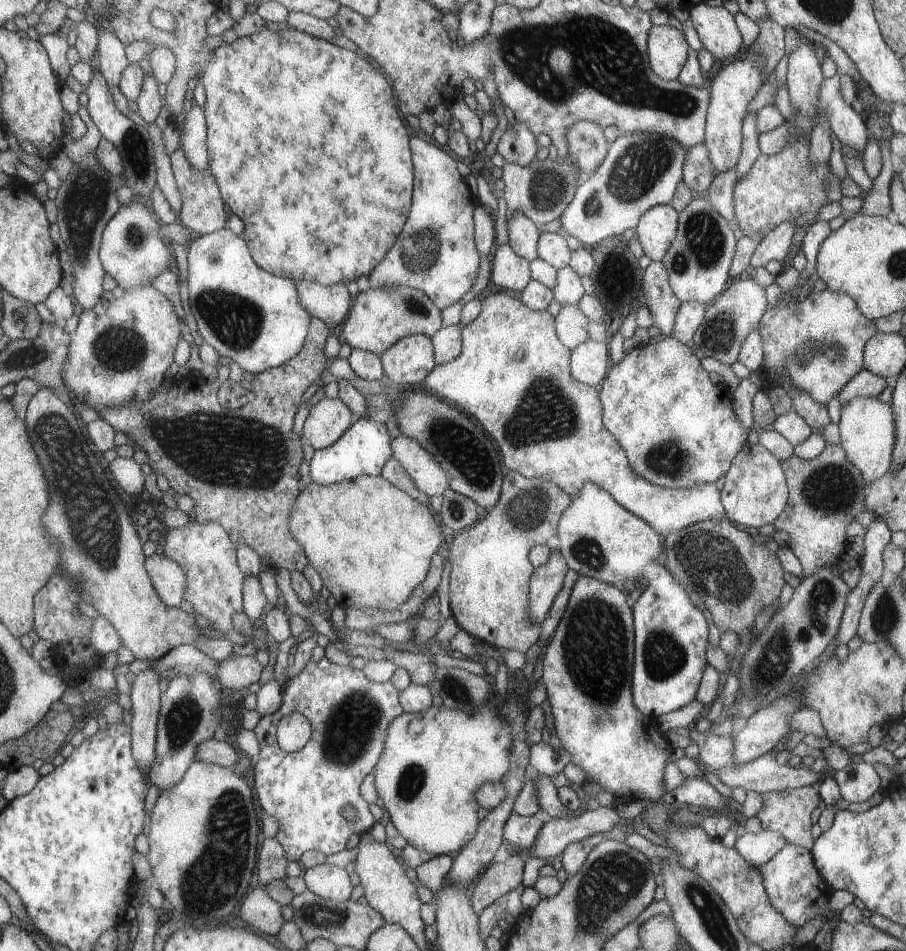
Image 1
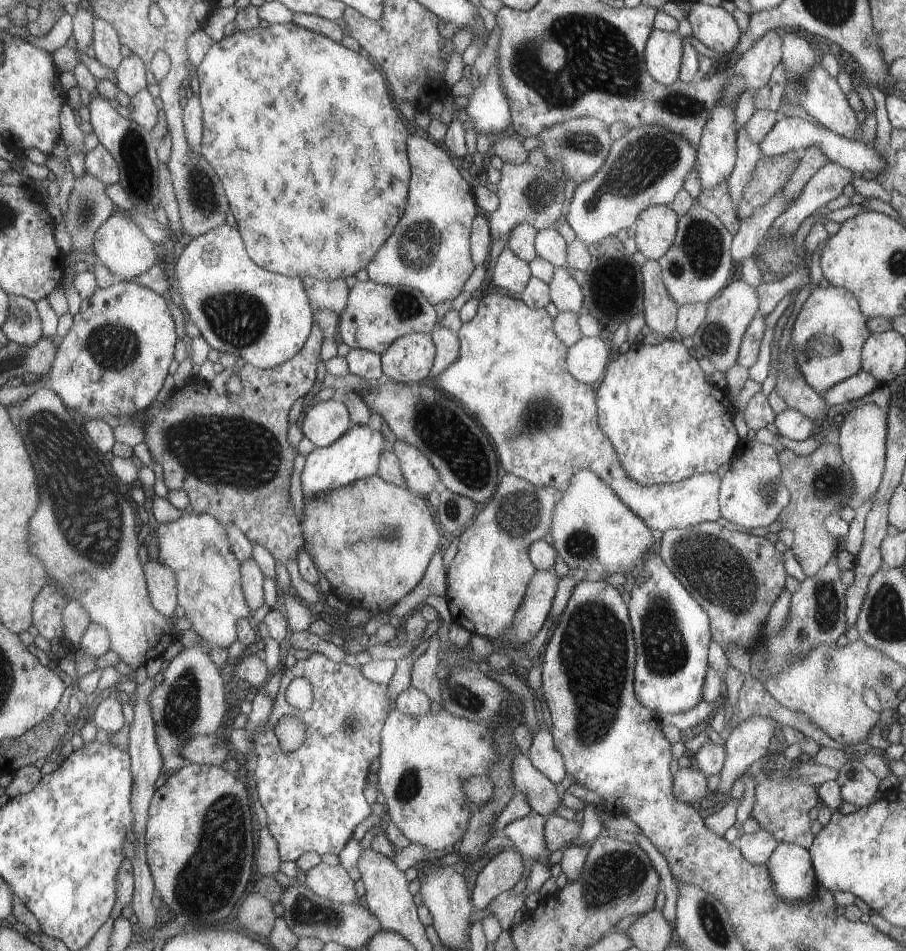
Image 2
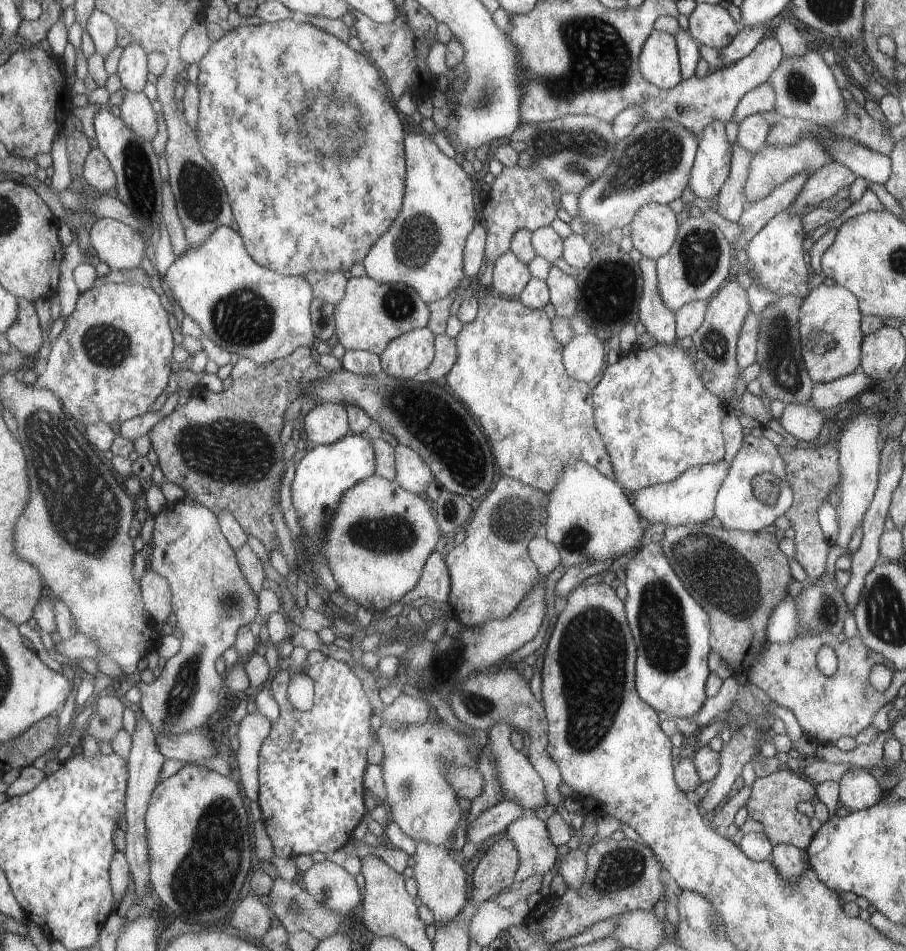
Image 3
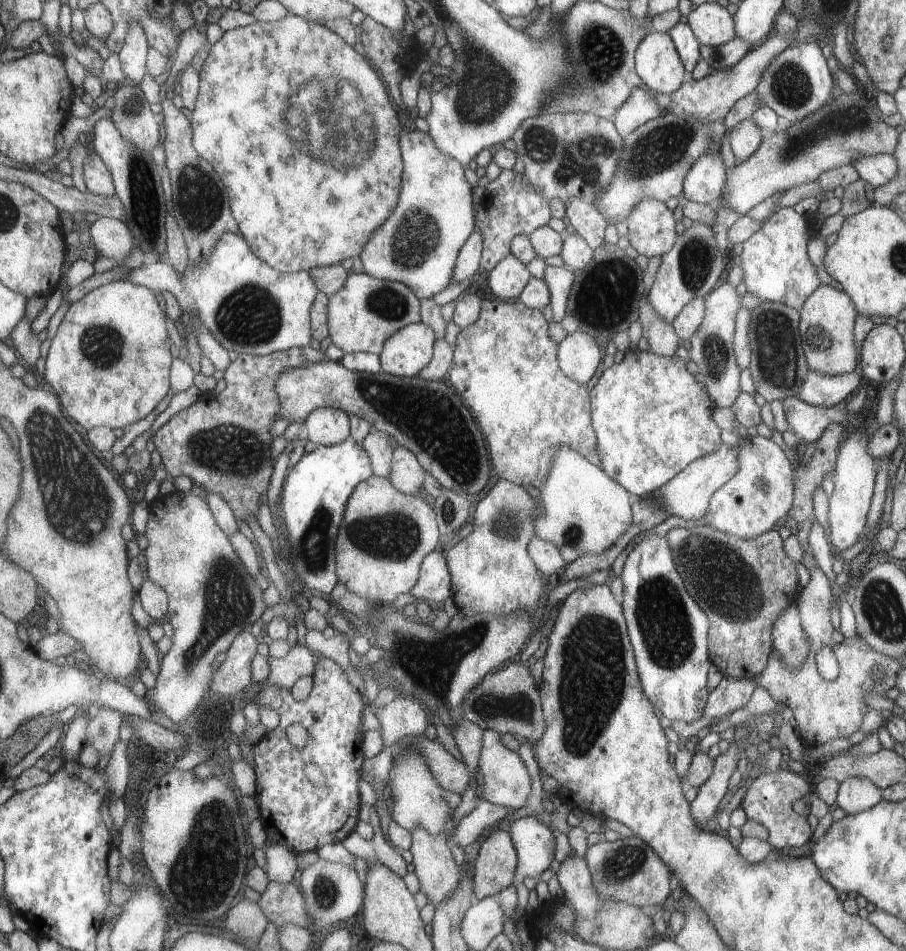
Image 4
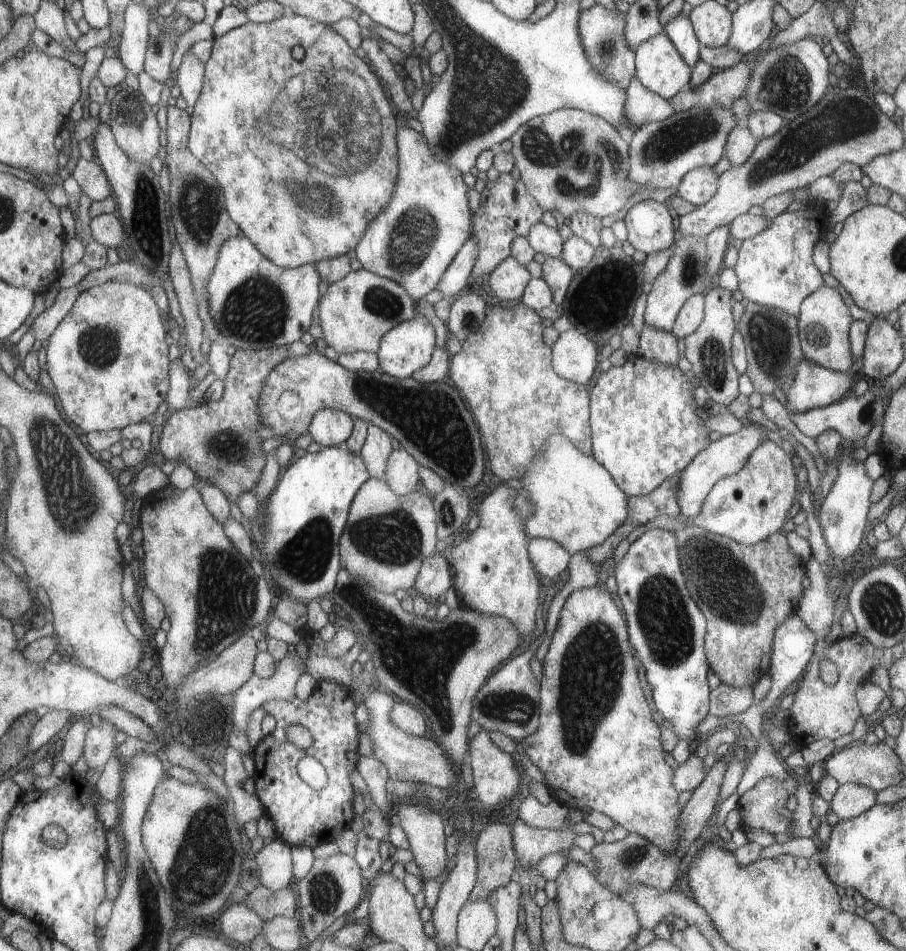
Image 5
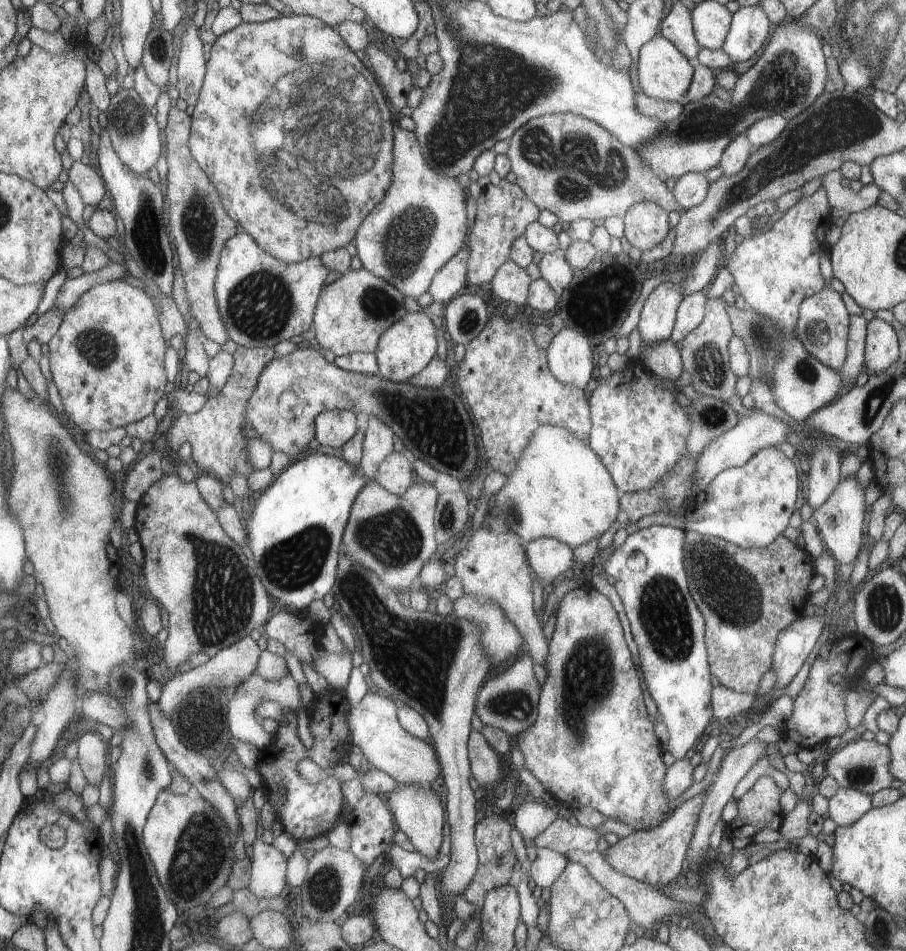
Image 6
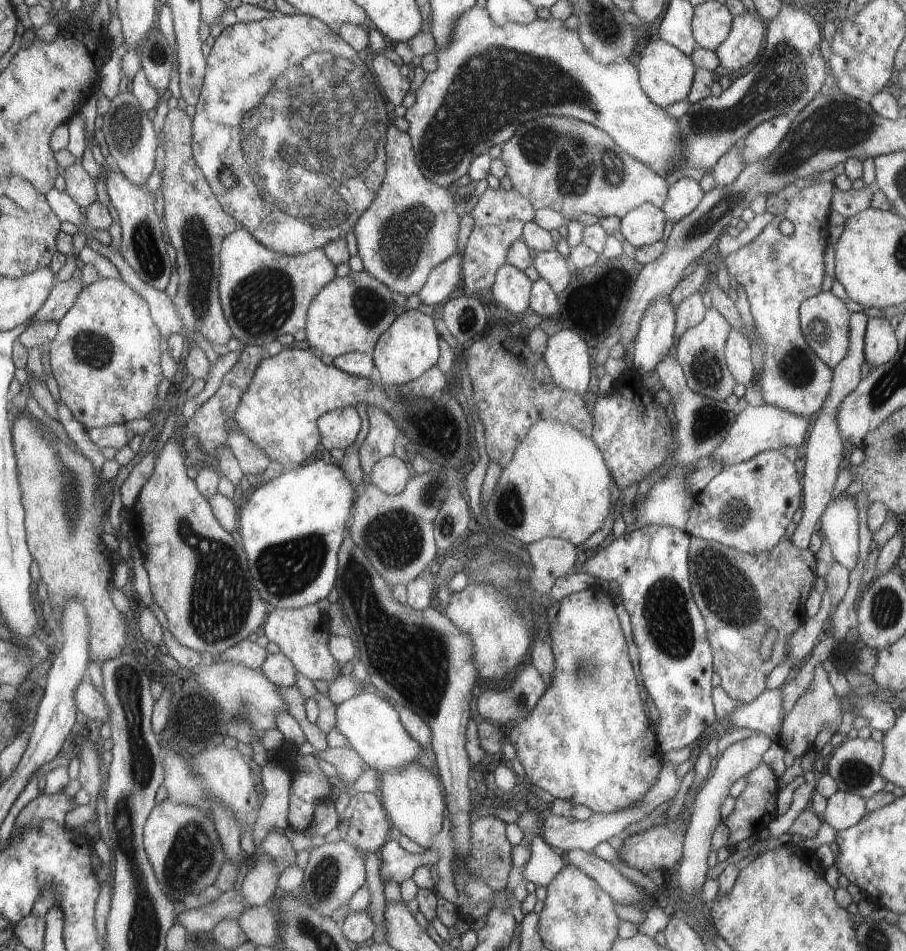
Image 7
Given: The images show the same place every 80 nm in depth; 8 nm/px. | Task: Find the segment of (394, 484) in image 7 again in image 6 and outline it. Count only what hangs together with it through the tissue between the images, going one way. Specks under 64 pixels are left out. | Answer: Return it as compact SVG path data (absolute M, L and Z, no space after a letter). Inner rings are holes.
M391 451L379 463L372 480L377 481L391 493L402 495L413 482L411 474L413 474L413 466L405 458L405 452Z

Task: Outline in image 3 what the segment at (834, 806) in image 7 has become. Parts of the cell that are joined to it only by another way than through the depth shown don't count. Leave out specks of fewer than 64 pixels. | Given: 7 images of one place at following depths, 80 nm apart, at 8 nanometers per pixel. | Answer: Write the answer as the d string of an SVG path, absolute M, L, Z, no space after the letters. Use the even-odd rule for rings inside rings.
M861 767L847 769L838 780L840 805L850 811L858 811L873 806L885 794L877 779Z

